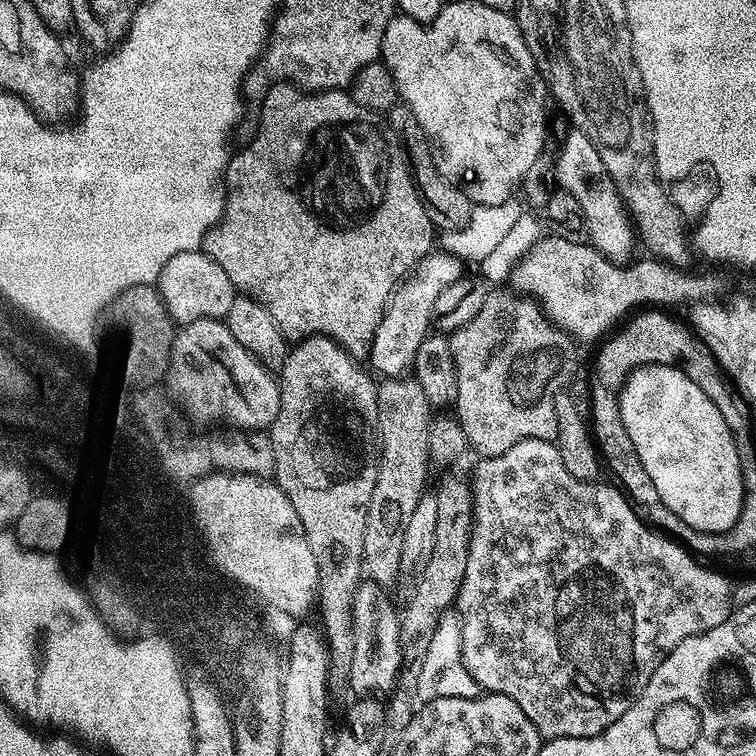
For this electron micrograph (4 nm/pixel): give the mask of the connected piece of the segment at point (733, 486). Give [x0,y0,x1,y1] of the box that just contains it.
[618,364,744,534]

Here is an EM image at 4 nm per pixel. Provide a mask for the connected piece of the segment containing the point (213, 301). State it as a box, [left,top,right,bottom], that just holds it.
[158,250,238,326]

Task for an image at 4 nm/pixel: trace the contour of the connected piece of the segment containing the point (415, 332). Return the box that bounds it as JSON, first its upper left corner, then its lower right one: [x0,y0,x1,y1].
[370,250,465,378]

